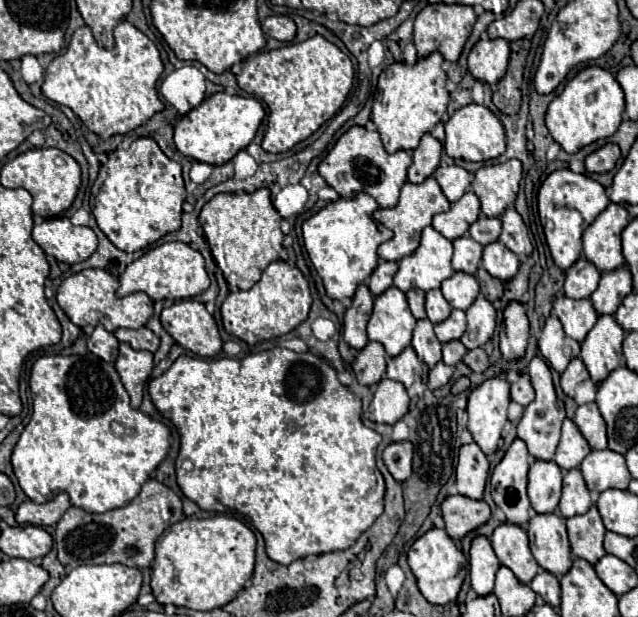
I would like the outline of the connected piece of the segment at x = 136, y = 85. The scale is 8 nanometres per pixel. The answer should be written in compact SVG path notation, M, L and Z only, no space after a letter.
M127 20L119 22L113 34L115 48L105 50L97 46L87 26L77 28L69 48L55 56L47 66L45 82L41 86L43 96L69 106L83 120L83 124L101 138L127 134L147 122L155 112L163 110L155 88L163 72L157 46Z

